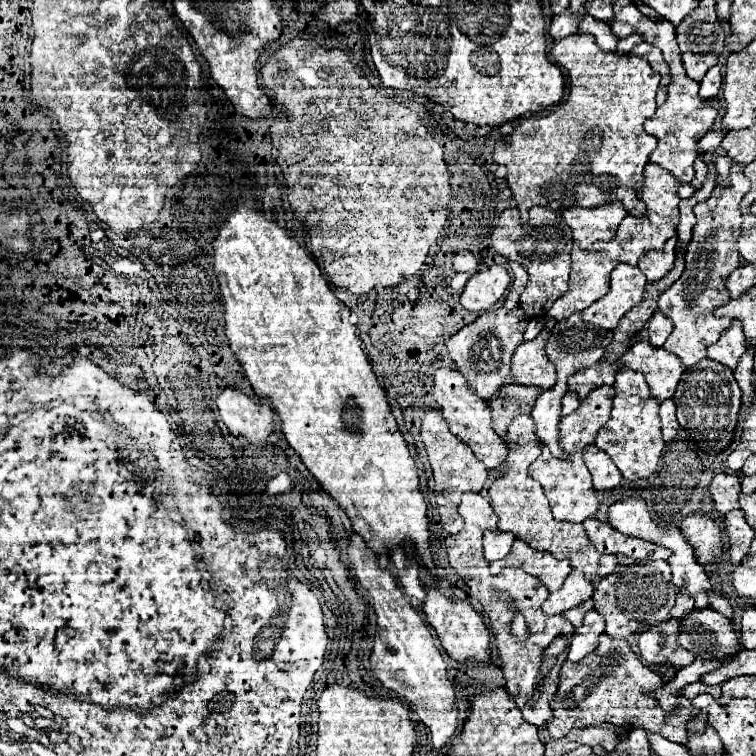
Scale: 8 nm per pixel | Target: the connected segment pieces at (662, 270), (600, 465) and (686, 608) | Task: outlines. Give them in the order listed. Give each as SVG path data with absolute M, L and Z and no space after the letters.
M676 238L668 240L668 246L664 246L662 250L652 250L648 252L648 256L644 256L644 260L640 260L638 268L646 274L648 282L656 282L672 270L674 260L676 260L674 244L676 244Z
M594 444L584 448L584 462L592 474L596 490L610 490L610 488L616 488L620 484L622 474L618 472L618 468L610 460L610 456L606 456Z
M680 590L678 592L678 596L676 596L676 606L672 608L672 616L674 618L680 618L680 616L684 616L684 612L690 612L694 608L694 600L692 600L692 596L688 594L688 592L684 592L684 590Z

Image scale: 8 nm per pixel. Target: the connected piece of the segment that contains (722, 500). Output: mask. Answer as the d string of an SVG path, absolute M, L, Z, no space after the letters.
M714 474L712 484L708 488L714 508L718 514L726 516L730 510L738 508L738 494L740 494L740 480L736 474Z

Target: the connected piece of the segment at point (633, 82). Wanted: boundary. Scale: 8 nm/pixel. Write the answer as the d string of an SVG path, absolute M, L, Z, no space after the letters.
M572 34L556 42L550 50L550 58L568 70L568 98L548 116L516 118L516 122L512 122L512 132L496 140L494 146L494 162L508 168L506 182L512 190L512 198L518 202L521 222L527 219L525 216L532 206L546 206L554 212L562 212L572 206L596 208L610 202L622 202L630 216L642 218L646 214L646 206L638 198L638 192L644 186L644 166L658 144L658 138L646 134L642 124L656 112L660 74L652 72L644 58L600 52L590 34Z

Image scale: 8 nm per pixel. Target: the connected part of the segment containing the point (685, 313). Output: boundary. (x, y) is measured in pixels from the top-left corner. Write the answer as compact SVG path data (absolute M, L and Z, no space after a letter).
M736 162L732 172L730 186L716 186L708 200L698 202L694 206L696 226L692 240L686 250L686 268L684 274L672 284L672 288L664 290L658 298L658 310L672 320L674 328L664 342L664 350L676 354L686 368L700 362L708 346L712 346L724 328L732 322L730 318L714 318L714 308L726 304L730 300L728 290L724 288L724 280L732 272L732 268L740 266L740 254L736 248L740 230L742 230L742 214L740 214L740 200L750 190L750 182L744 178L744 164Z

